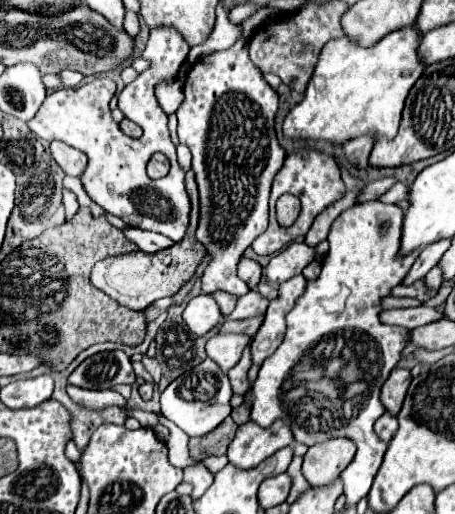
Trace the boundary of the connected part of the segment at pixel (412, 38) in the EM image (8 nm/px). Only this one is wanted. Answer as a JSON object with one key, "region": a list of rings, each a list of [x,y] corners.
{"region":[[[414,24],[390,32],[374,46],[358,46],[346,36],[330,40],[322,50],[304,100],[296,104],[284,120],[284,136],[292,140],[330,140],[336,144],[344,144],[366,132],[374,132],[378,138],[394,138],[400,126],[404,100],[426,68],[418,58],[420,40],[422,32],[418,32]]]}

